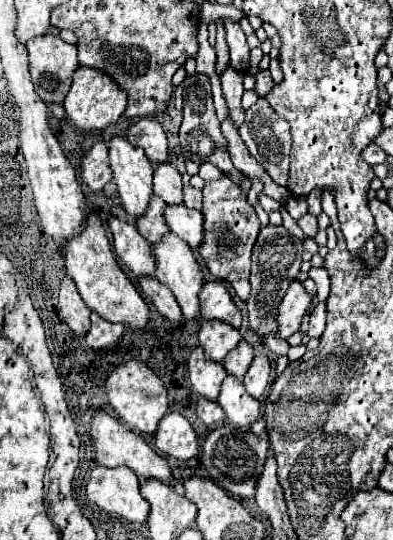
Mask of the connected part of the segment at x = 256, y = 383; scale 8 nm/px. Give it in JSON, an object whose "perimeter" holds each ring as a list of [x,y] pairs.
{"perimeter":[[[264,355],[254,357],[248,373],[244,375],[244,387],[246,387],[246,391],[252,397],[260,399],[264,395],[266,387],[268,387],[268,377],[270,377],[270,361],[268,361],[268,357],[264,357]]]}

